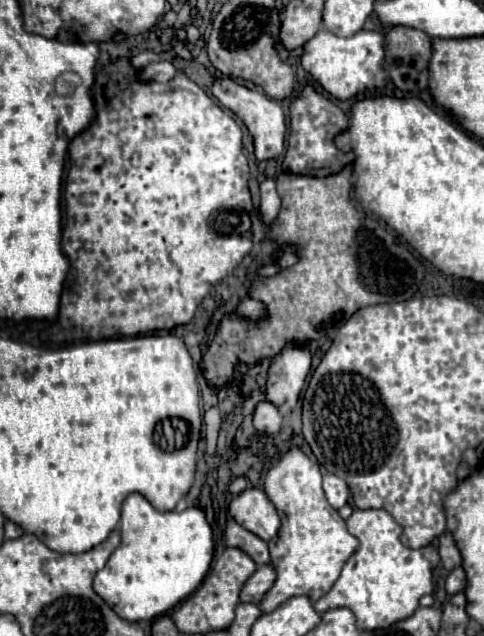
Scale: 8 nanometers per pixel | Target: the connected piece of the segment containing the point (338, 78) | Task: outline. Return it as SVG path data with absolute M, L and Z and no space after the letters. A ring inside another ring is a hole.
M319 30L309 42L305 42L301 64L329 94L339 100L349 100L367 94L373 88L383 88L389 82L389 74L383 70L383 54L383 34L379 32L361 30L341 38L329 30Z

